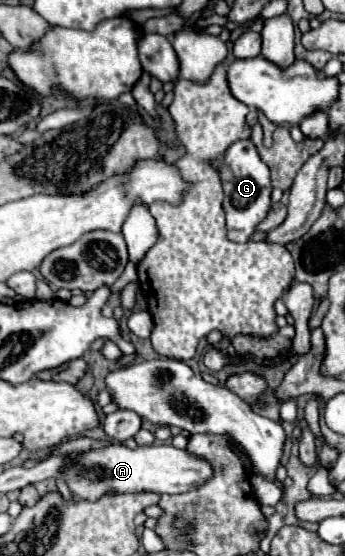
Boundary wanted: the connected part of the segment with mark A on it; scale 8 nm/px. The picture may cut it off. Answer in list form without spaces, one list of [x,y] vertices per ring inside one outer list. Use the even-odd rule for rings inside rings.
[[[151,444],[129,450],[125,446],[107,446],[101,450],[89,450],[73,454],[75,464],[63,472],[71,492],[83,500],[97,500],[103,494],[123,492],[159,492],[181,494],[203,486],[213,476],[213,466],[189,450],[175,448],[171,444]]]

